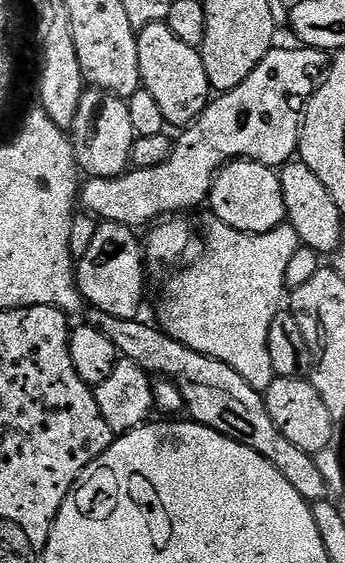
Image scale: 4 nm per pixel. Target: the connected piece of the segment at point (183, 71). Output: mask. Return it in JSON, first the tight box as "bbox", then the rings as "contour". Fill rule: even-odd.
{"bbox":[137,22,211,129],"contour":[[[168,22],[152,23],[137,31],[137,48],[139,49],[139,73],[141,74],[141,86],[151,97],[155,97],[159,109],[163,112],[166,124],[170,128],[184,129],[190,123],[194,123],[203,113],[203,109],[211,101],[211,88],[207,81],[207,69],[203,69],[201,52],[191,45],[183,45],[175,33],[171,33]]]}

